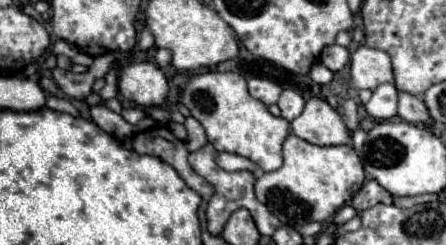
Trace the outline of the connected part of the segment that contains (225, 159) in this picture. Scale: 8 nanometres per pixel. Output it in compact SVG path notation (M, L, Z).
M222 152L218 154L218 166L228 170L228 172L234 172L234 170L250 170L254 172L256 170L256 164L250 162L248 158L242 158L242 156L236 156L236 154L228 154L228 152Z

